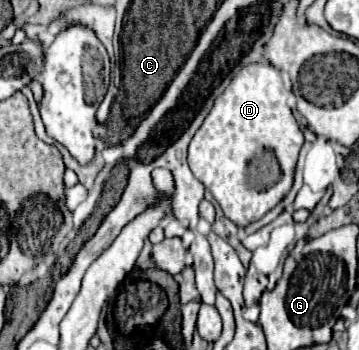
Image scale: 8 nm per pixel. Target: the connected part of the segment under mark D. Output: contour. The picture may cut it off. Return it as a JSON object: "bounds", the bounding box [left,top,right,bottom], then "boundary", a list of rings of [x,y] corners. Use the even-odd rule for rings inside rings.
{"bounds":[188,64,304,228],"boundary":[[[250,64],[240,68],[228,90],[214,102],[214,108],[188,146],[188,164],[204,188],[212,192],[224,216],[238,228],[246,228],[280,204],[290,192],[302,142],[304,136],[288,106],[282,74],[270,64]],[[260,148],[270,148],[282,168],[282,178],[262,192],[246,184],[246,164]]]}

